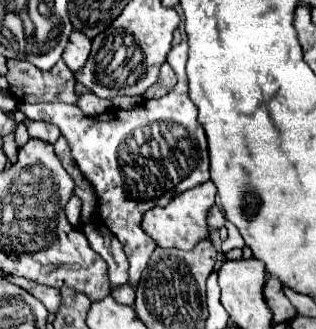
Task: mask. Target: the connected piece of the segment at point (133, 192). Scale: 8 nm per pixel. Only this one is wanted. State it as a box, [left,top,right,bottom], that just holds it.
[16,40,210,286]

